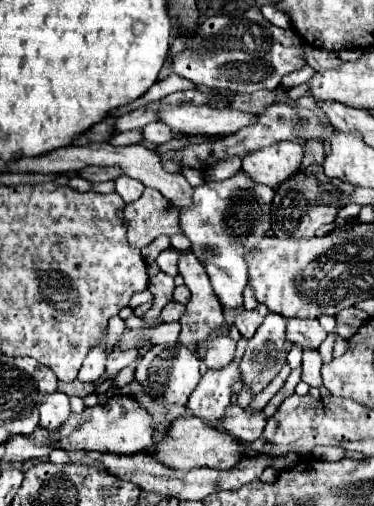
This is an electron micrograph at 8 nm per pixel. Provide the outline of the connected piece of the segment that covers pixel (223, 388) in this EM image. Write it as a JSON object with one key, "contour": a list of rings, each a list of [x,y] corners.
{"contour":[[[232,360],[224,368],[206,370],[188,398],[188,408],[194,416],[202,418],[206,424],[214,424],[222,418],[224,408],[232,398],[232,384],[242,380],[240,362]]]}

